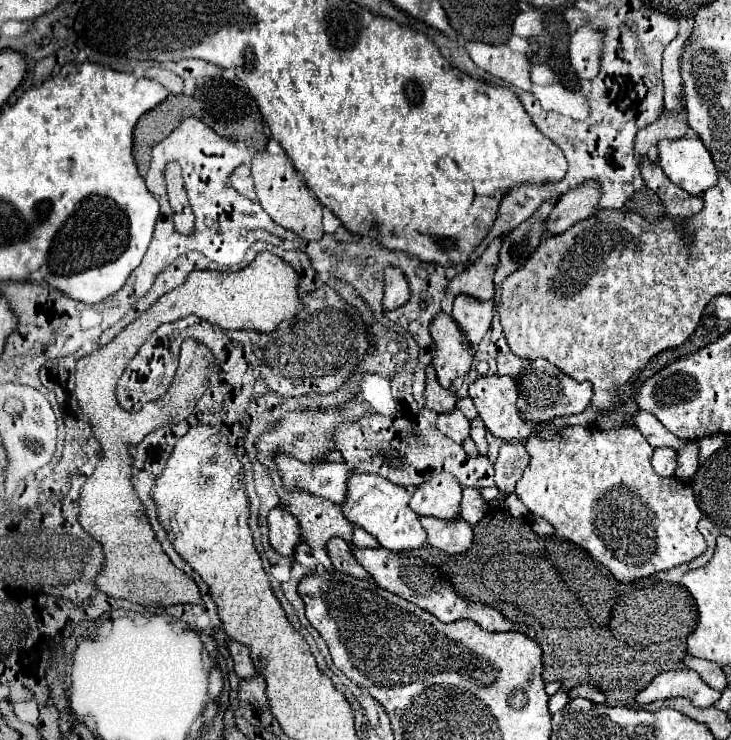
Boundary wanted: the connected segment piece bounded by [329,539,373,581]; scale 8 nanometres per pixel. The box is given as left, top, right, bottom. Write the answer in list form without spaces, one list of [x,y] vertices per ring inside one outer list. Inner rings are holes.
[[[331,539],[329,541],[329,557],[335,565],[337,571],[341,573],[347,573],[347,575],[353,575],[357,579],[363,579],[363,581],[373,581],[371,575],[355,561],[355,555],[353,555],[353,549],[347,541],[343,539]]]

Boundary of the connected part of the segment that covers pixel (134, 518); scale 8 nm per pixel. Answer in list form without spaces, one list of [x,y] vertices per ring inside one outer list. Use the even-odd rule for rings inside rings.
[[[267,251],[259,253],[255,261],[241,271],[191,271],[181,287],[157,299],[111,343],[77,361],[75,393],[81,409],[89,415],[103,449],[103,459],[81,491],[79,523],[103,543],[107,561],[103,573],[97,577],[97,583],[107,595],[145,607],[201,603],[201,591],[195,581],[171,563],[157,541],[157,535],[145,515],[145,507],[133,487],[133,455],[127,453],[127,449],[139,445],[147,433],[143,429],[133,429],[133,413],[127,413],[115,395],[117,381],[125,373],[129,361],[159,325],[187,315],[213,321],[213,313],[283,313],[283,321],[293,319],[303,311],[303,301],[299,299],[297,289],[299,273],[287,261]]]

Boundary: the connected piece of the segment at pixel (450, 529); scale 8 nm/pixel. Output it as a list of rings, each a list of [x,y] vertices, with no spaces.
[[[419,517],[419,521],[427,531],[427,543],[445,553],[461,553],[473,545],[473,527],[463,517],[455,521]]]

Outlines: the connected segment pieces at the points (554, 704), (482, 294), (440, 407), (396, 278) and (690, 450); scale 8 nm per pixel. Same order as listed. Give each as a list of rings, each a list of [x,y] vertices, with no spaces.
[[[557,691],[557,693],[549,699],[549,709],[551,709],[551,713],[557,713],[557,711],[563,709],[567,703],[569,703],[567,693],[565,693],[565,691]]]
[[[503,235],[493,239],[489,243],[489,247],[481,253],[481,257],[477,257],[471,267],[467,267],[463,273],[459,273],[447,293],[449,295],[459,295],[459,293],[467,293],[479,301],[489,301],[495,295],[495,283],[493,283],[493,275],[495,275],[495,267],[499,263],[499,249],[503,245]]]
[[[429,365],[427,367],[427,389],[425,389],[425,407],[433,409],[437,413],[451,413],[453,405],[455,405],[455,397],[445,391],[439,381],[437,381],[437,373],[435,369]]]
[[[387,267],[385,269],[385,299],[383,299],[385,311],[393,311],[405,305],[409,297],[411,297],[411,289],[409,289],[409,281],[403,269]]]
[[[689,443],[683,447],[683,451],[679,451],[679,469],[675,471],[675,477],[687,481],[691,473],[697,471],[697,451],[697,443]]]

